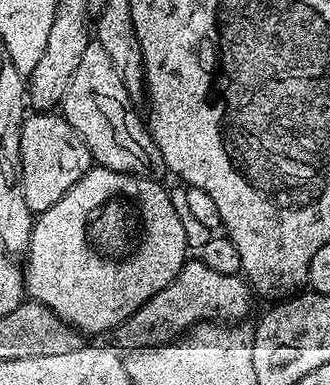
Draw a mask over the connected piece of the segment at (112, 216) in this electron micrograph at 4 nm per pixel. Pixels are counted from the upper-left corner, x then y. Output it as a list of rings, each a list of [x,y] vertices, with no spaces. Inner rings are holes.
[[[92,167],[88,170],[55,205],[48,207],[48,211],[37,214],[30,247],[24,254],[27,294],[35,302],[48,307],[60,320],[74,326],[81,334],[89,335],[89,333],[106,333],[109,329],[110,332],[117,330],[118,326],[123,325],[135,311],[144,307],[144,303],[148,303],[148,299],[152,299],[160,291],[164,291],[164,287],[168,287],[168,283],[172,283],[172,279],[176,279],[176,275],[186,264],[188,250],[184,239],[184,227],[180,227],[180,215],[176,215],[176,211],[172,207],[169,192],[165,188],[162,190],[158,185],[161,184],[157,180],[148,177],[134,177],[131,173],[117,173],[101,167]]]

